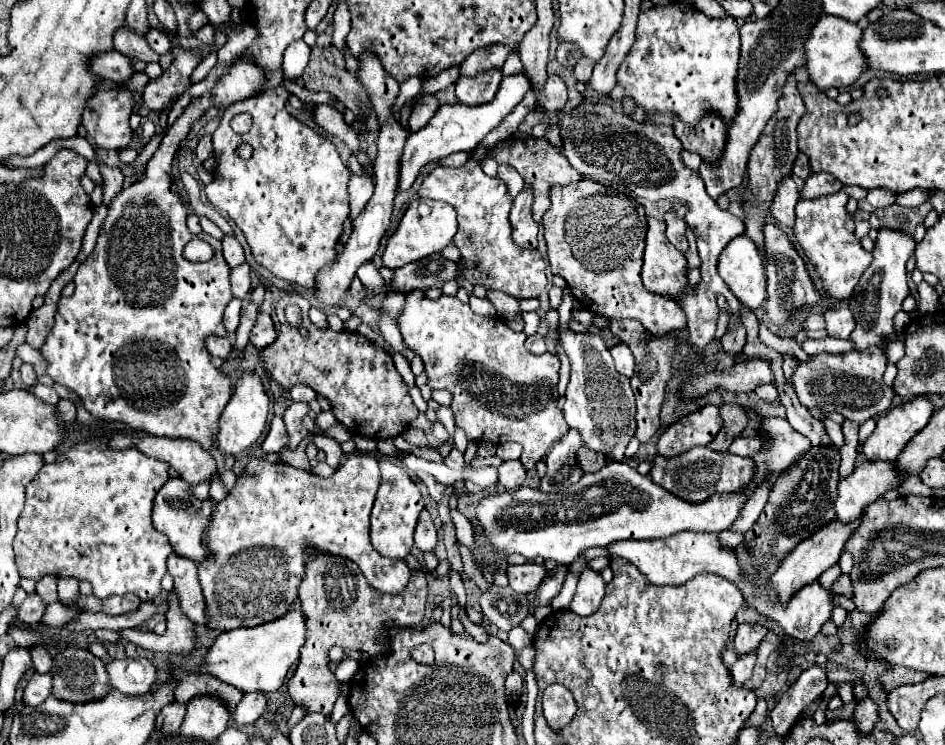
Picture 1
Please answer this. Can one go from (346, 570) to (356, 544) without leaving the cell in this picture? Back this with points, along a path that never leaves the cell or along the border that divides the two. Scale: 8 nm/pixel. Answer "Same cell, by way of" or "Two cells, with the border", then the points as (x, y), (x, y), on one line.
Two cells, with the border (313, 548), (319, 548), (327, 553), (341, 555), (341, 557), (350, 559), (359, 566), (369, 585), (380, 592)

